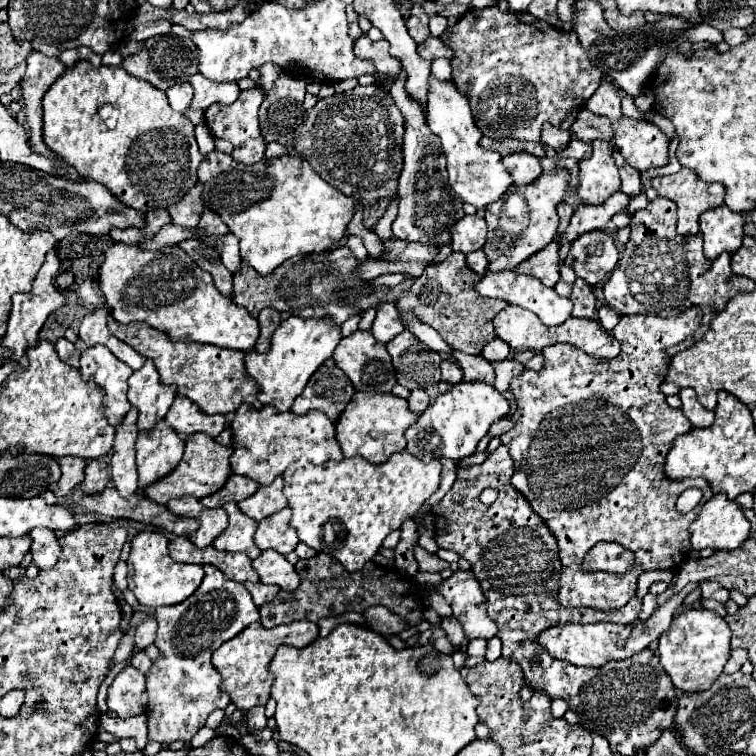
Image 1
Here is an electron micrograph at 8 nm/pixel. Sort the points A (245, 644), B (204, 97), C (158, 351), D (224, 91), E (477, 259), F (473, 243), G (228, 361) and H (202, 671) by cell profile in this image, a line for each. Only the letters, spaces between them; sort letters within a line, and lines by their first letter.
A
B D
C G
E
F
H

